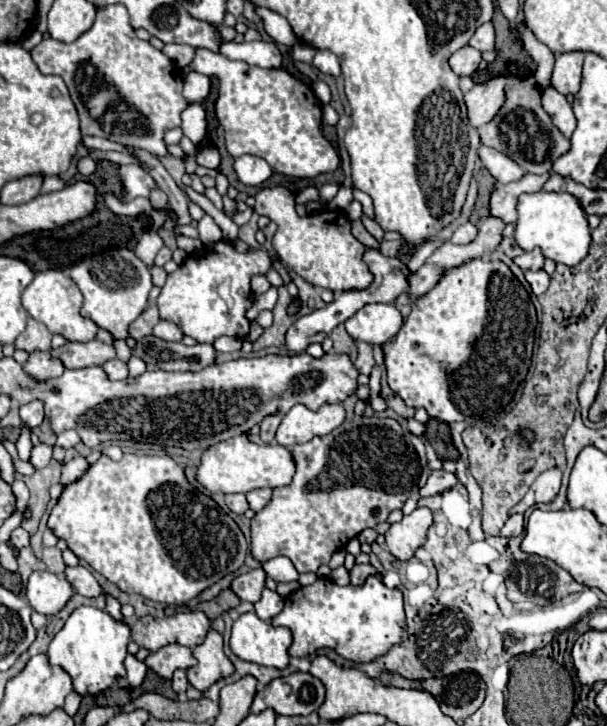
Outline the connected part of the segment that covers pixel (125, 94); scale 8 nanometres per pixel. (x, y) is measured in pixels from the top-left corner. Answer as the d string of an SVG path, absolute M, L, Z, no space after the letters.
M108 4L96 8L94 26L84 32L78 40L70 44L62 42L40 42L30 56L42 74L58 74L64 78L70 98L80 116L80 128L86 136L100 136L112 142L120 142L124 146L144 148L156 156L168 156L164 144L164 132L170 128L180 126L180 114L188 106L182 96L184 76L182 70L174 66L174 62L164 56L160 50L150 46L148 42L140 40L130 26L128 10L124 4Z

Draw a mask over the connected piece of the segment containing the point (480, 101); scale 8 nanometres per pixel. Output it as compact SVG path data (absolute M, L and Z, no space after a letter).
M496 76L484 84L476 84L470 92L464 94L468 120L474 128L480 128L482 124L490 122L498 114L500 106L506 100L504 84L506 84L504 76Z

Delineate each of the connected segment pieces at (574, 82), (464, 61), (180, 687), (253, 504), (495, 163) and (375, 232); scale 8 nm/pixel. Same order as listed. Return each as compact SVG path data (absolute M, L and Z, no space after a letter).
M568 52L568 54L560 54L556 58L556 66L554 66L554 74L552 74L552 86L560 94L576 94L580 90L582 62L584 62L582 52Z
M464 46L450 56L450 66L458 76L472 76L480 62L482 62L482 56L472 46Z
M176 670L176 672L174 672L174 676L172 676L172 688L174 688L174 692L178 692L178 694L186 692L186 688L188 688L188 678L186 678L186 672L184 672L184 670Z
M270 488L250 490L250 492L246 494L246 498L248 498L250 508L252 508L254 512L258 512L258 510L262 510L262 508L264 508L264 506L270 502L270 498L272 498L272 490L270 490Z
M480 146L478 156L482 160L482 164L486 166L486 170L500 182L500 184L508 184L514 180L520 180L524 176L524 170L510 160L508 156L504 156L502 152L488 148L488 146Z
M362 214L362 224L364 224L364 228L376 238L376 240L382 240L382 236L384 236L384 230L376 224L376 220L372 220L370 216L366 216L366 214Z

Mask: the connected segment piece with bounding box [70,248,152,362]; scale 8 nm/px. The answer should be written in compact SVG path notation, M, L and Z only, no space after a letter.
M116 248L110 250L112 254L96 254L92 258L86 258L70 268L70 278L78 284L84 302L82 302L82 316L94 320L100 328L108 330L116 338L116 358L122 362L128 362L132 352L126 346L128 338L128 324L136 320L148 300L148 292L152 290L152 280L146 264L136 258L136 254L128 248Z

